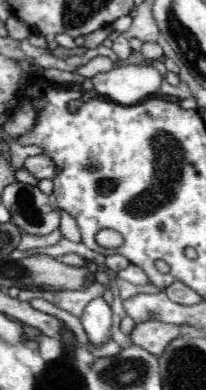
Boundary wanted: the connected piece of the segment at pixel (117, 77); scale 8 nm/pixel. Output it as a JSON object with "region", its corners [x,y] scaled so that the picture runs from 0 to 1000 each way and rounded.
{"region":[[[728,162],[573,167],[524,187],[476,187],[437,203],[476,244],[583,269],[650,269],[748,244],[796,197]]]}

